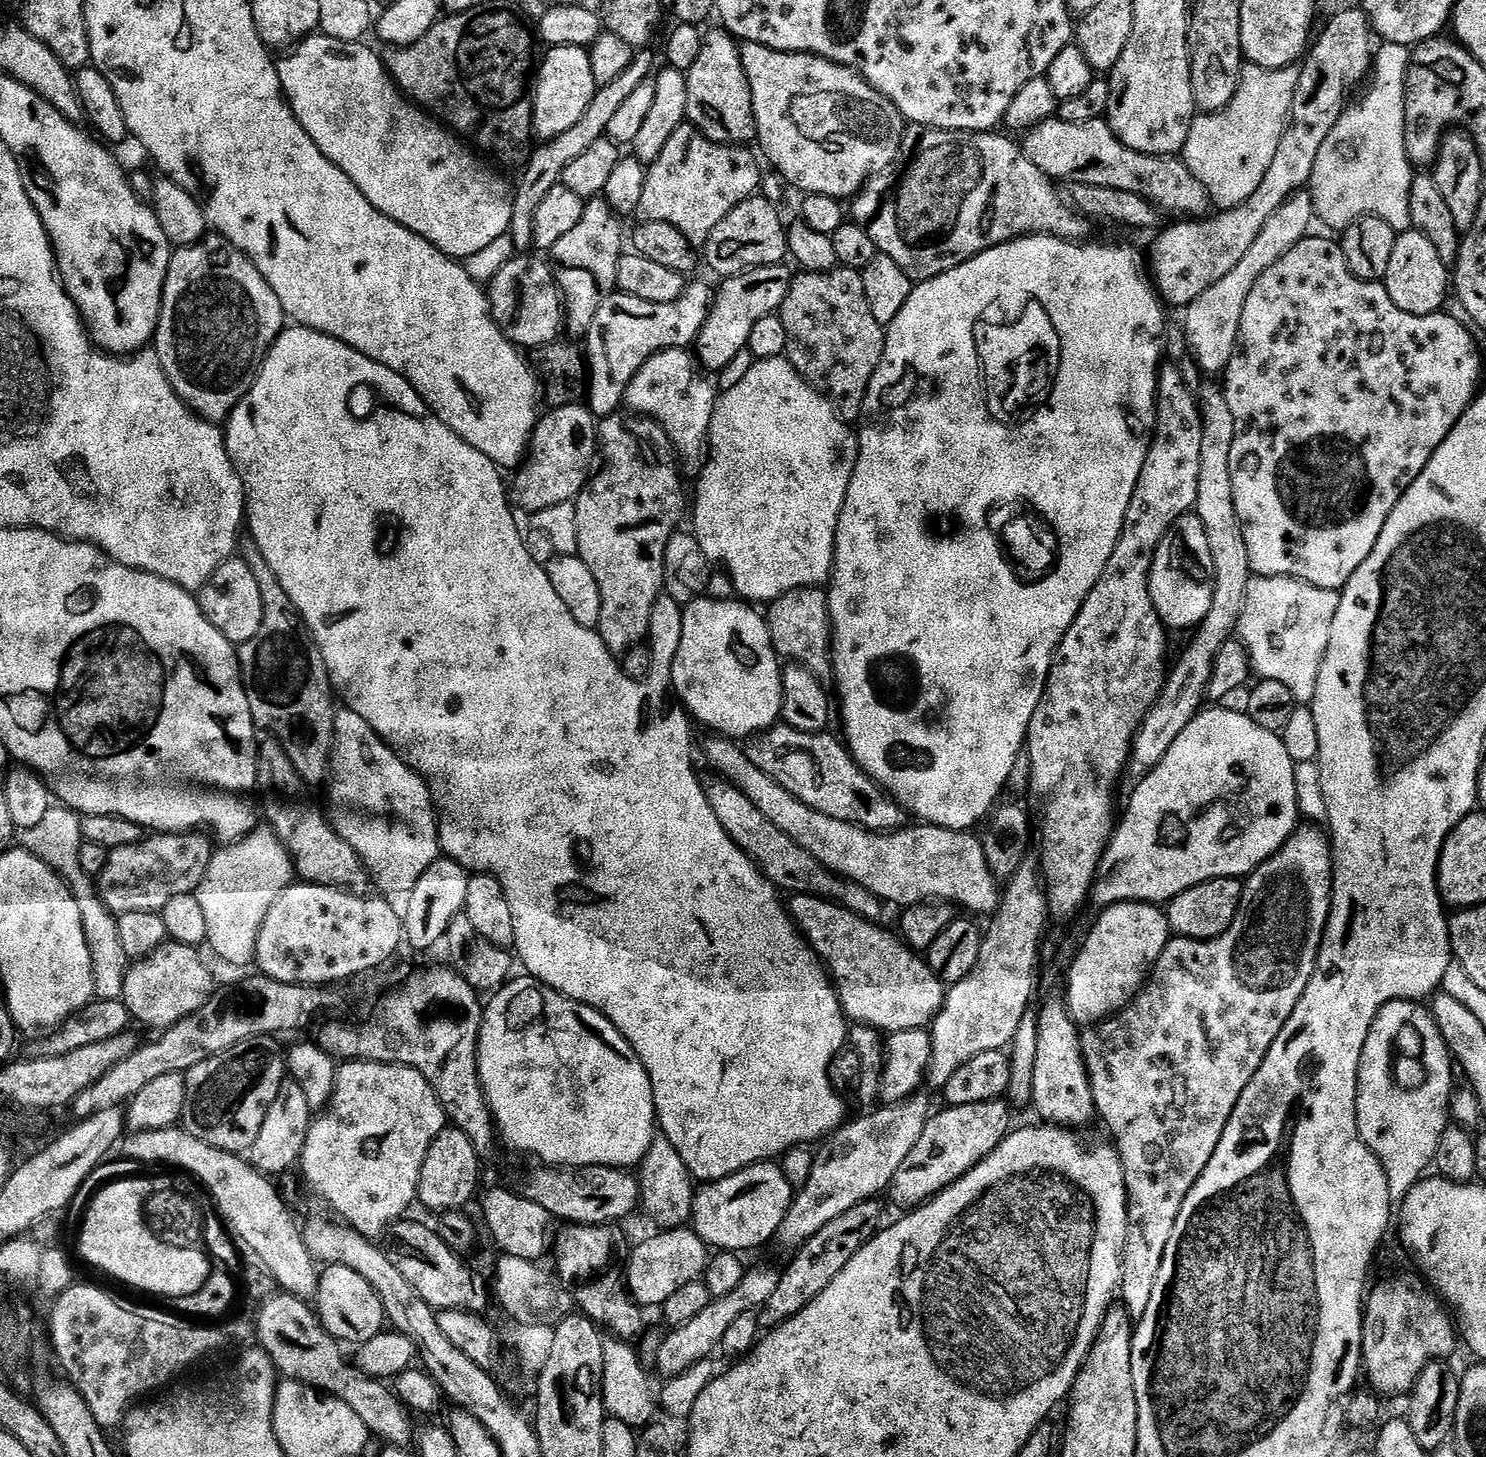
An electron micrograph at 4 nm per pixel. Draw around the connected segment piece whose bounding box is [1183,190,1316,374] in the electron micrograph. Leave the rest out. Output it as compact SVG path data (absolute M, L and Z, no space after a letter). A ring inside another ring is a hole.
M1308 190L1295 192L1286 203L1278 206L1278 210L1274 210L1270 222L1266 222L1266 226L1262 226L1262 234L1258 234L1258 238L1254 238L1254 246L1250 246L1250 250L1246 250L1242 262L1238 262L1238 266L1234 266L1234 270L1230 270L1230 274L1226 274L1226 278L1222 278L1222 282L1214 282L1214 286L1210 286L1210 290L1198 294L1196 301L1188 305L1183 313L1183 316L1185 315L1184 336L1188 339L1189 346L1192 347L1189 348L1191 355L1196 357L1197 363L1205 373L1223 373L1228 367L1230 358L1237 355L1240 327L1242 326L1242 310L1246 310L1246 298L1250 298L1250 290L1254 290L1254 282L1258 282L1258 278L1262 278L1262 274L1266 274L1266 270L1270 270L1270 266L1274 266L1274 262L1278 262L1278 258L1287 254L1299 240L1309 235L1311 228L1308 227L1312 222L1314 224L1315 215L1310 192Z

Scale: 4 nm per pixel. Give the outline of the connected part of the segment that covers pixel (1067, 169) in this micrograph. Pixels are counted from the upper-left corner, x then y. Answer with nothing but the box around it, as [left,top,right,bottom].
[1022,118,1209,218]

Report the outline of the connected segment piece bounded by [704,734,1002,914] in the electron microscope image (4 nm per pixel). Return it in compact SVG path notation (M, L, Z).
M715 734L707 738L704 756L712 767L709 769L738 786L766 817L766 822L778 826L786 838L798 842L802 850L809 852L829 872L870 890L870 894L882 902L889 900L899 906L944 901L987 914L999 908L1002 892L986 862L984 841L979 835L923 822L917 823L917 828L901 826L890 832L871 832L850 822L838 822L838 818L830 818L830 814L822 814L806 806L806 802L798 802L798 798L778 786L770 774L762 774L762 770L746 758L743 747L735 739Z

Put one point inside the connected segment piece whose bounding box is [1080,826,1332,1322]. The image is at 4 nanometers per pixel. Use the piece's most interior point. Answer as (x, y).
(1166, 1072)

